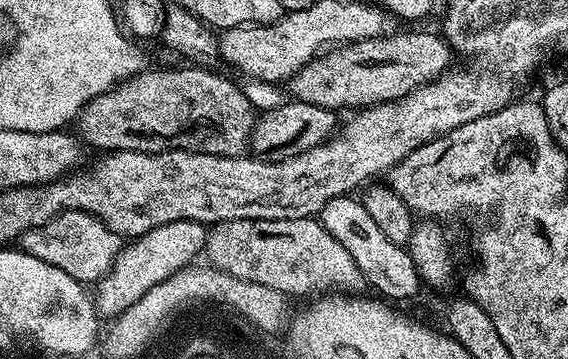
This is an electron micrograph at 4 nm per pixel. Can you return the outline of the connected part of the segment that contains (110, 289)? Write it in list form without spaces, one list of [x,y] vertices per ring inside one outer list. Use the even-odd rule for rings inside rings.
[[[180,219],[176,223],[164,223],[160,227],[152,227],[152,231],[123,244],[118,257],[111,265],[111,269],[97,281],[92,289],[92,300],[99,318],[113,319],[119,317],[122,312],[128,311],[128,307],[132,307],[132,303],[136,303],[136,299],[140,299],[149,289],[156,287],[156,283],[164,283],[172,275],[176,275],[176,271],[193,266],[197,262],[194,260],[203,256],[207,232],[207,226],[201,225],[199,221]]]

